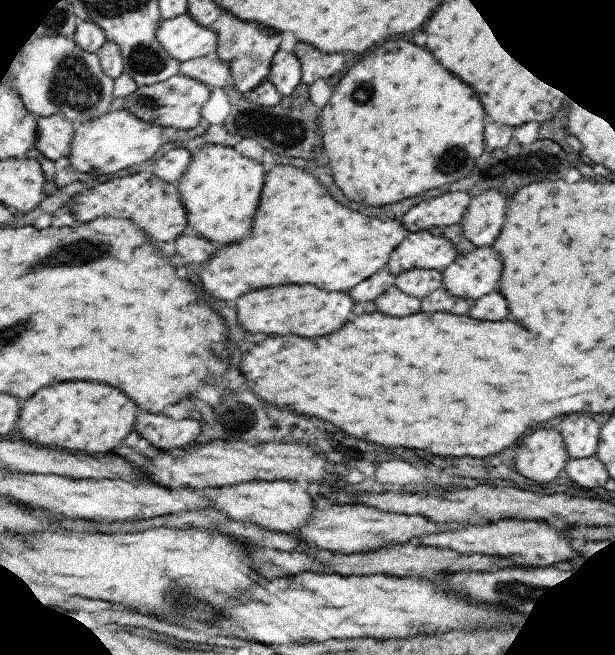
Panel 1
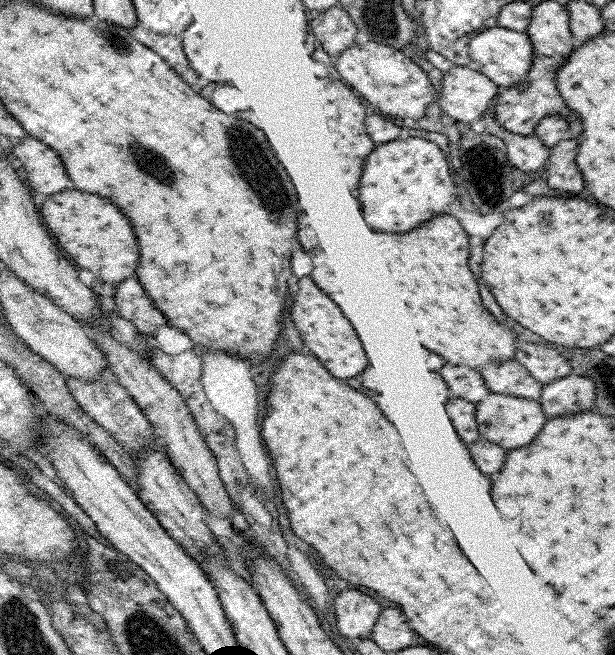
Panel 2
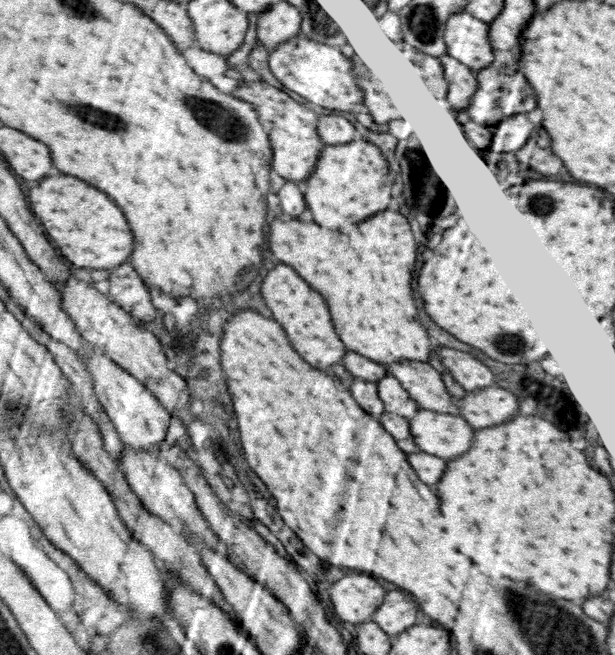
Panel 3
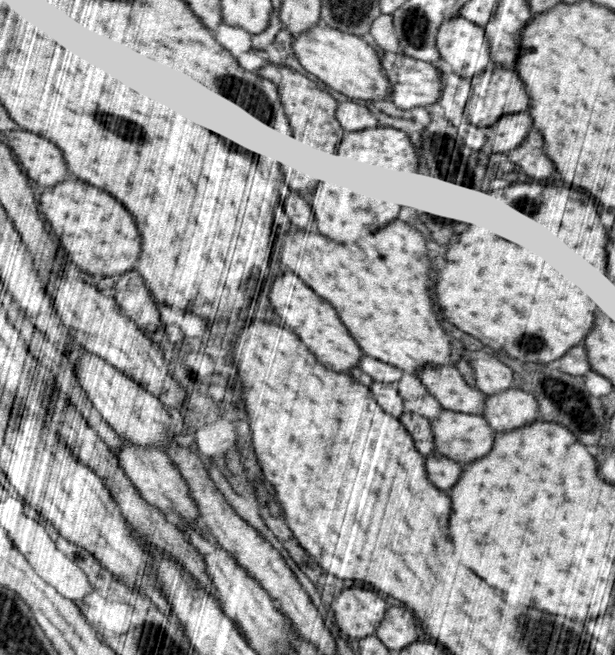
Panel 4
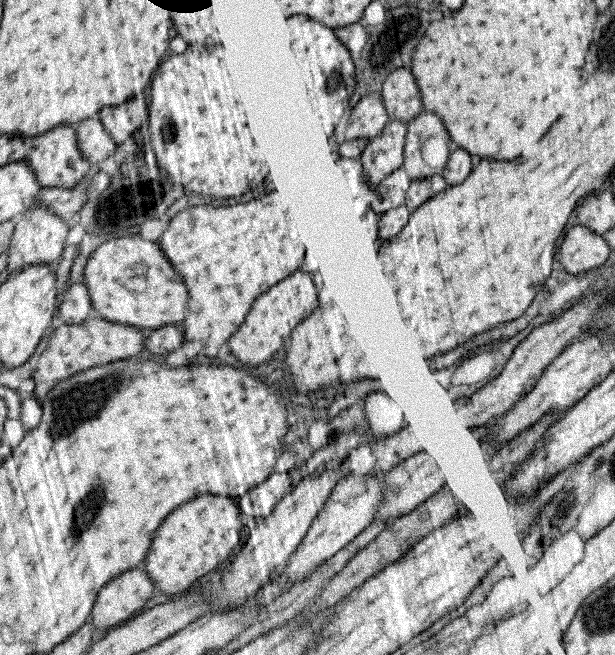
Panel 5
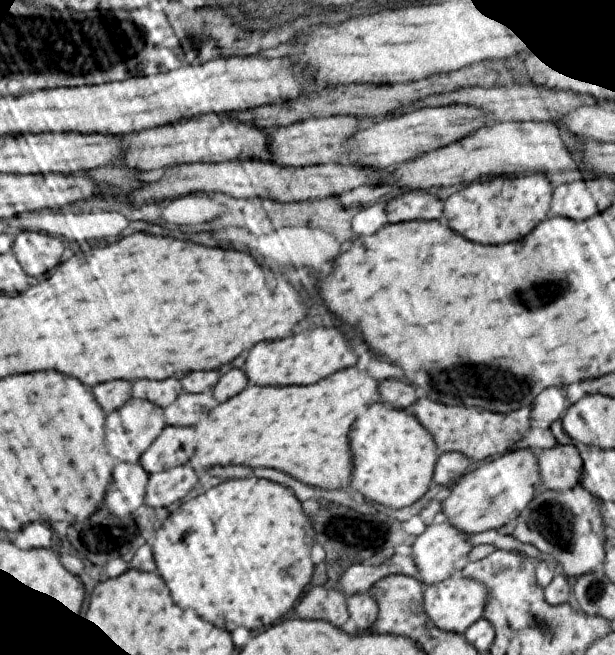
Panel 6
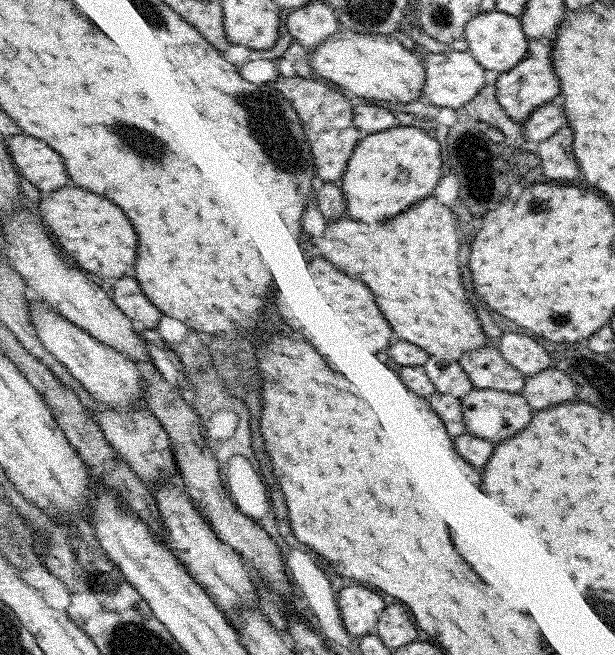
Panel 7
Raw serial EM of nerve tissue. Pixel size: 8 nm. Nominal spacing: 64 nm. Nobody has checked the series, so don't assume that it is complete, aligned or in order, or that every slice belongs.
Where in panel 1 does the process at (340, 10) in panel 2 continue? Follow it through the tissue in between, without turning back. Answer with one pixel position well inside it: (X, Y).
(56, 132)

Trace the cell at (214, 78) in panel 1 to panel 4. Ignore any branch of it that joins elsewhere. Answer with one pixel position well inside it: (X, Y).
(458, 95)

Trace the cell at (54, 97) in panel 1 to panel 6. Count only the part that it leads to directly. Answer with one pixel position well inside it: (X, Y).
(565, 526)

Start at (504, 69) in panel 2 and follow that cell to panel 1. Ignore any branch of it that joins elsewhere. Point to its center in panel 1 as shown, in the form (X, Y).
(183, 36)

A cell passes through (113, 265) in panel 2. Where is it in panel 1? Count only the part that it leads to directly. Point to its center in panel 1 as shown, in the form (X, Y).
(89, 415)

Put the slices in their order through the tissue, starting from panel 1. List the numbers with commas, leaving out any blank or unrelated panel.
1, 3, 4, 5, 7, 6, 2

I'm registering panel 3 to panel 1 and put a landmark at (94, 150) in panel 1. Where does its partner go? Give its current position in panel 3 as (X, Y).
(290, 58)

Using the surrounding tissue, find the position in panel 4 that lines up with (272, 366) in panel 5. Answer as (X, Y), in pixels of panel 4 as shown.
(271, 317)

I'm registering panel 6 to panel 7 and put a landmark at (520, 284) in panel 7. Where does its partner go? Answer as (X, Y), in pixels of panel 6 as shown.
(237, 515)

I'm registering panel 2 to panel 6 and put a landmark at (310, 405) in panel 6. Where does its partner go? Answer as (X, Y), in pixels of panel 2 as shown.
(398, 275)

